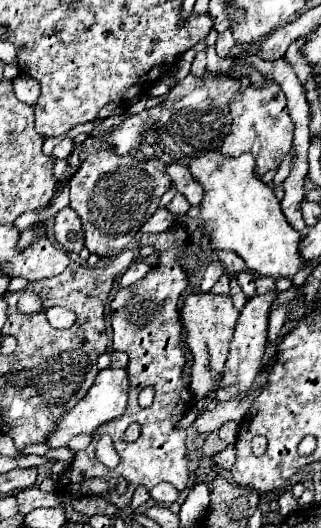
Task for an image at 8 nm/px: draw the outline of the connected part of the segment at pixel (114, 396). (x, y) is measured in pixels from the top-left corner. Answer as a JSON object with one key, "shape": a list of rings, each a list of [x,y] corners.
{"shape":[[[124,368],[100,370],[92,388],[88,390],[88,394],[70,412],[66,412],[60,418],[60,424],[56,424],[56,432],[52,432],[52,436],[48,436],[46,444],[50,448],[60,448],[60,446],[66,446],[72,436],[92,434],[100,424],[118,418],[126,410],[126,398],[128,398],[128,374],[126,374],[126,370]]]}

